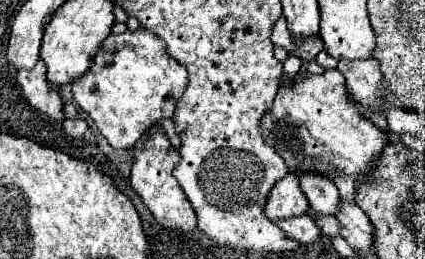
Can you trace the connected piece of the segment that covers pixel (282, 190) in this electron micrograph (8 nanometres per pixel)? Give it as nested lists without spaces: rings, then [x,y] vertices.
[[[285,174],[281,182],[277,182],[271,188],[263,212],[269,220],[277,220],[277,218],[301,216],[307,210],[309,210],[309,202],[305,202],[305,196],[301,194],[295,174]]]

